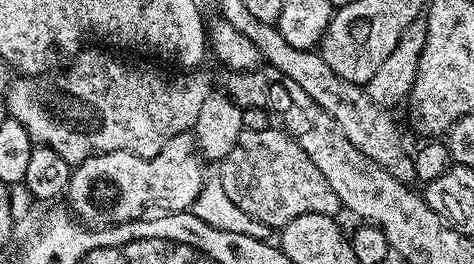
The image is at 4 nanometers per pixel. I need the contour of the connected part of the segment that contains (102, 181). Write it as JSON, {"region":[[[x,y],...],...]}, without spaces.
{"region":[[[192,131],[171,138],[150,160],[130,152],[100,152],[73,168],[68,207],[86,226],[130,224],[133,220],[146,219],[147,214],[188,212],[207,179],[204,166]]]}

